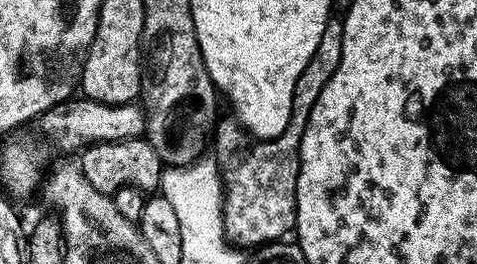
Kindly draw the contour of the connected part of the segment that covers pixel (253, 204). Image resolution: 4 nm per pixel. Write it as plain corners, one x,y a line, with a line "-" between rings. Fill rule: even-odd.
332,16
327,21
325,32
321,36
321,44
317,44
317,52
313,52
313,60
301,72
301,76
295,85
293,96
293,108
291,119
276,138
255,138
241,125
234,116
220,117
215,124
213,135
213,157
219,166
219,172
223,175
223,231
227,234
227,240
235,248
258,248
269,242
277,242
286,239
295,228
295,209
297,208
297,176
299,175
299,145
305,136
305,128
309,116
313,112
313,104
317,104
317,96
325,89
325,84
333,80
333,72
341,64
341,52
343,51
343,18

